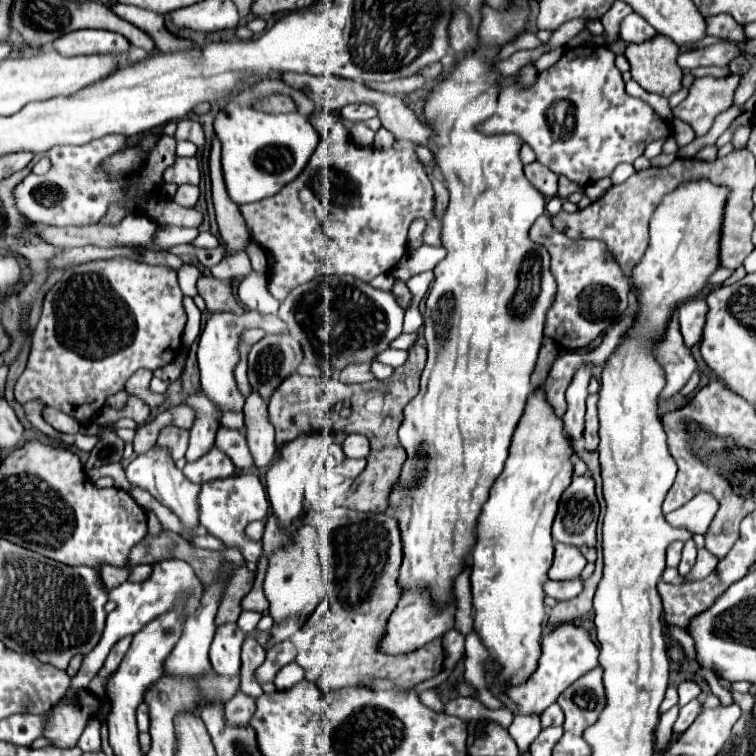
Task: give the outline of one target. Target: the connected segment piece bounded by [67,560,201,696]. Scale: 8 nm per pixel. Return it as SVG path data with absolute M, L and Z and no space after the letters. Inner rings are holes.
M167 560L167 562L155 562L153 564L153 572L147 580L133 584L133 582L123 582L117 588L109 590L109 600L113 600L117 606L113 612L107 614L107 622L105 622L105 630L103 636L99 640L99 644L93 648L93 652L89 652L77 672L77 676L73 676L71 688L67 692L67 696L75 696L77 690L85 690L89 686L89 682L95 678L97 670L103 668L103 662L111 650L111 646L117 642L117 638L123 638L123 634L135 634L139 632L147 622L151 622L153 618L157 618L159 614L169 612L173 606L179 604L177 594L179 592L187 592L189 600L185 600L185 610L187 616L195 612L195 608L199 606L199 598L201 598L201 582L195 576L193 568L187 562L179 562L179 560Z

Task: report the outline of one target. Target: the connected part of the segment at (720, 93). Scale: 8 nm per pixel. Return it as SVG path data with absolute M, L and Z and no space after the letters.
M739 76L697 78L689 88L689 96L673 108L673 116L687 122L697 136L705 136L713 118L733 104L733 92Z

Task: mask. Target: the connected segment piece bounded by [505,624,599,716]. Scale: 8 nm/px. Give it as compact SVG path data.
M563 624L541 640L541 656L537 660L535 672L525 682L521 682L517 686L507 686L505 694L517 704L517 714L525 714L525 716L541 714L545 708L549 708L551 704L557 702L559 694L567 686L571 686L575 680L579 680L583 674L587 674L589 670L593 670L599 664L597 656L599 656L599 650L591 642L589 632L585 628L579 628L573 624Z

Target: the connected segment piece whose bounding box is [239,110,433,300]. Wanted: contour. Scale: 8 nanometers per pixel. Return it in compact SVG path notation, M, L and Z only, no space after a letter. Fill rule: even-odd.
M325 110L313 112L309 122L319 132L319 146L303 172L279 194L261 202L239 206L251 238L259 242L261 248L267 248L273 258L273 274L267 288L277 300L283 300L291 286L315 276L357 274L357 278L371 282L375 276L391 272L407 252L407 230L411 220L419 216L427 220L433 214L433 188L413 146L403 150L357 146L351 142L343 120ZM323 222L329 222L327 230L321 228Z

